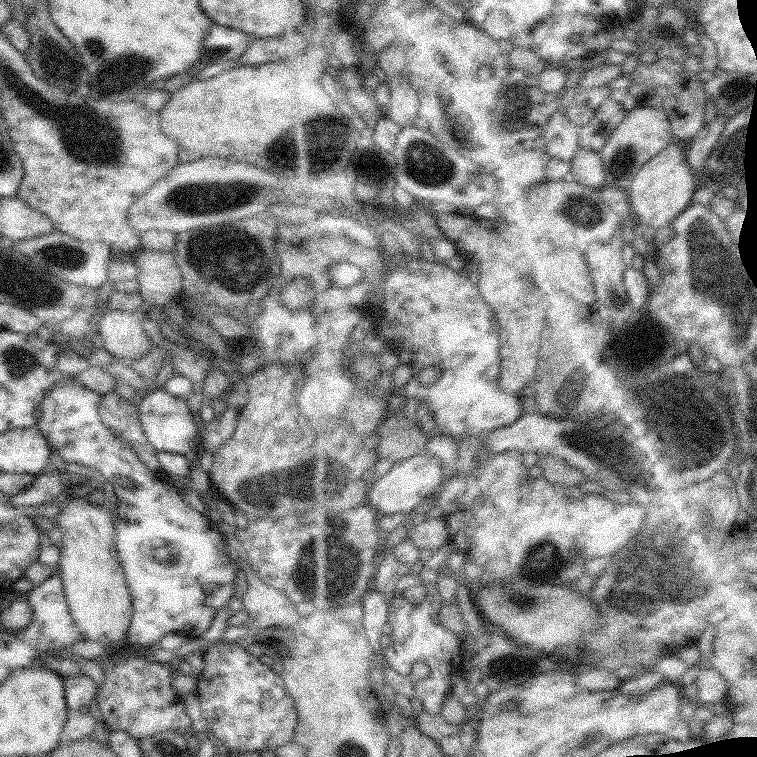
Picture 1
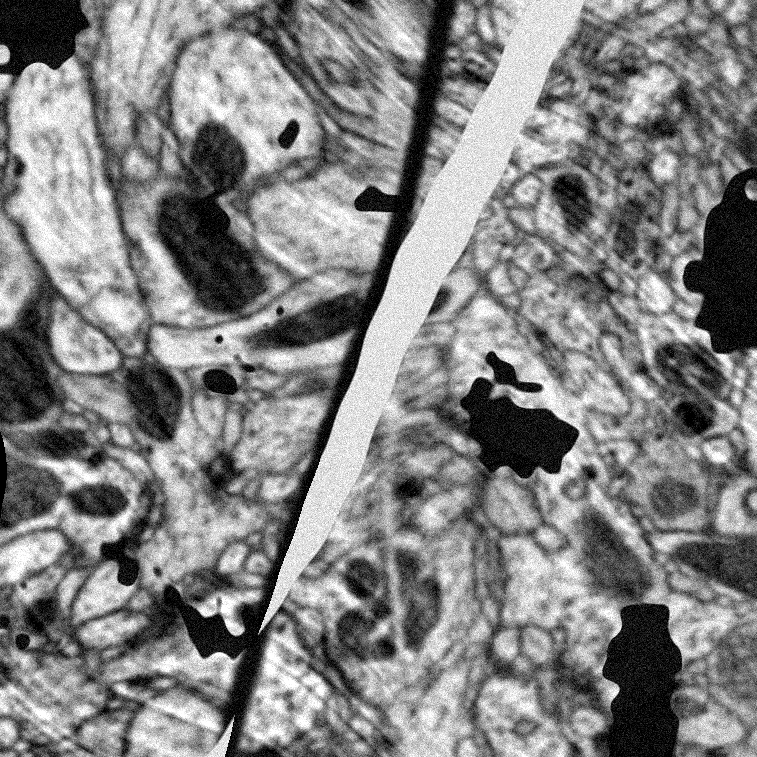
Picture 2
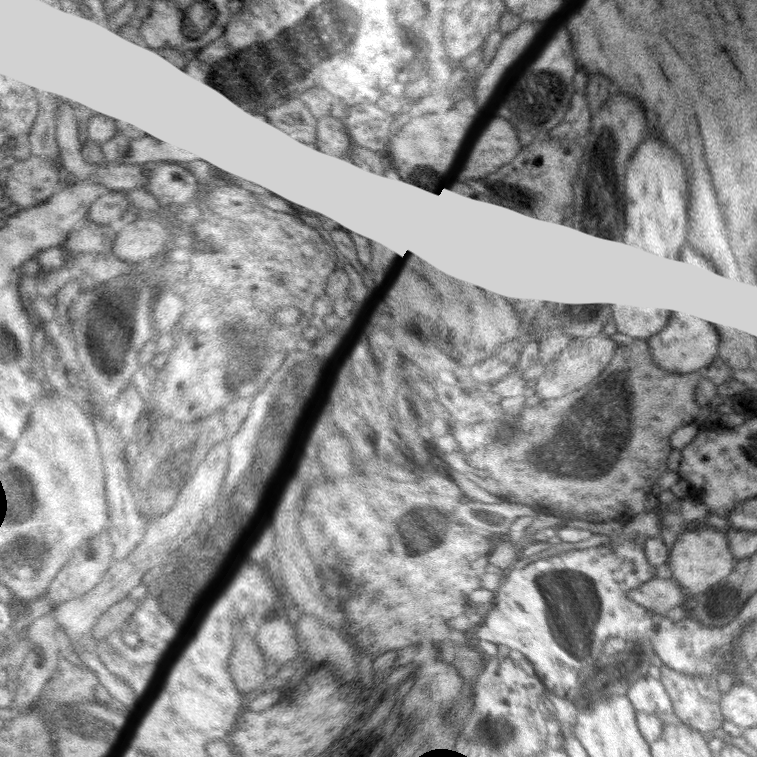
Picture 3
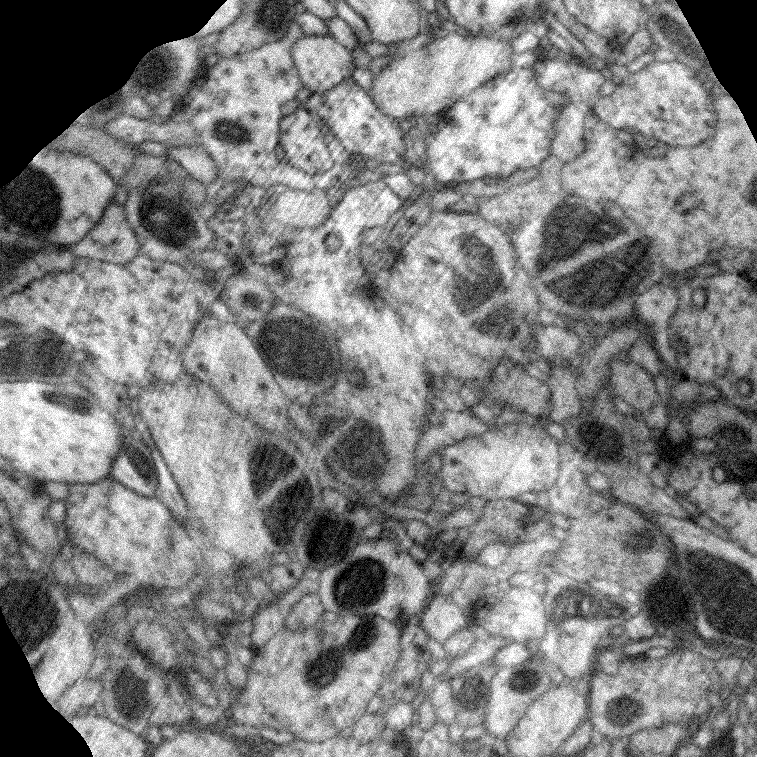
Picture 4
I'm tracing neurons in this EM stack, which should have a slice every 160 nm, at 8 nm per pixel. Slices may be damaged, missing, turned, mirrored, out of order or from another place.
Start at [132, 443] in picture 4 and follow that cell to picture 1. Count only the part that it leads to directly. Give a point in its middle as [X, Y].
[221, 44]

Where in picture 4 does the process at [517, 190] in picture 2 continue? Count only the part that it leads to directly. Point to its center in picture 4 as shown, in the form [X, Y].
[309, 611]

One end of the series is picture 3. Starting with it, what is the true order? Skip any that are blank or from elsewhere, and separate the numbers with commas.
3, 2, 1, 4

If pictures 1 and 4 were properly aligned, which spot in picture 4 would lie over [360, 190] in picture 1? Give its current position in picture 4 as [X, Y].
[341, 503]

